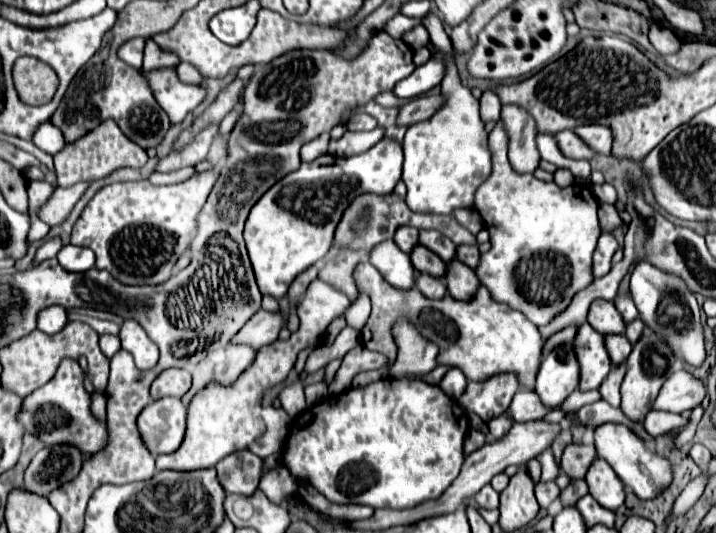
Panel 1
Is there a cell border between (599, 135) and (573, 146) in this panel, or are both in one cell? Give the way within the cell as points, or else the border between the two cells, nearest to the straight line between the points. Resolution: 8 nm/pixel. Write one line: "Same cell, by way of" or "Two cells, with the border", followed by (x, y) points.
Two cells, with the border (573, 130), (595, 152), (595, 155)

